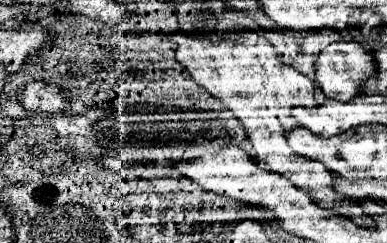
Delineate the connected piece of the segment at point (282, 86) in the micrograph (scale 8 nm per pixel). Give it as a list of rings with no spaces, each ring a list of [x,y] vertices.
[[[233,31],[223,35],[173,33],[169,39],[179,45],[177,61],[189,71],[191,79],[205,87],[207,93],[221,99],[224,105],[233,106],[251,142],[240,143],[240,146],[252,161],[261,167],[266,165],[267,171],[288,177],[296,187],[305,188],[306,193],[315,190],[324,194],[329,193],[329,188],[333,189],[332,172],[321,162],[299,155],[288,158],[285,133],[300,126],[289,114],[289,109],[316,106],[315,85],[293,67],[283,65],[275,55],[273,45],[263,35],[255,31]]]

